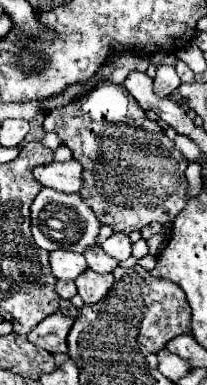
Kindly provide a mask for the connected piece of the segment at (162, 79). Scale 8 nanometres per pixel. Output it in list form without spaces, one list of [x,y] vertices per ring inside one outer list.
[[[161,64],[161,66],[157,68],[155,90],[159,92],[159,96],[169,96],[179,84],[181,84],[181,80],[179,80],[174,67]]]

